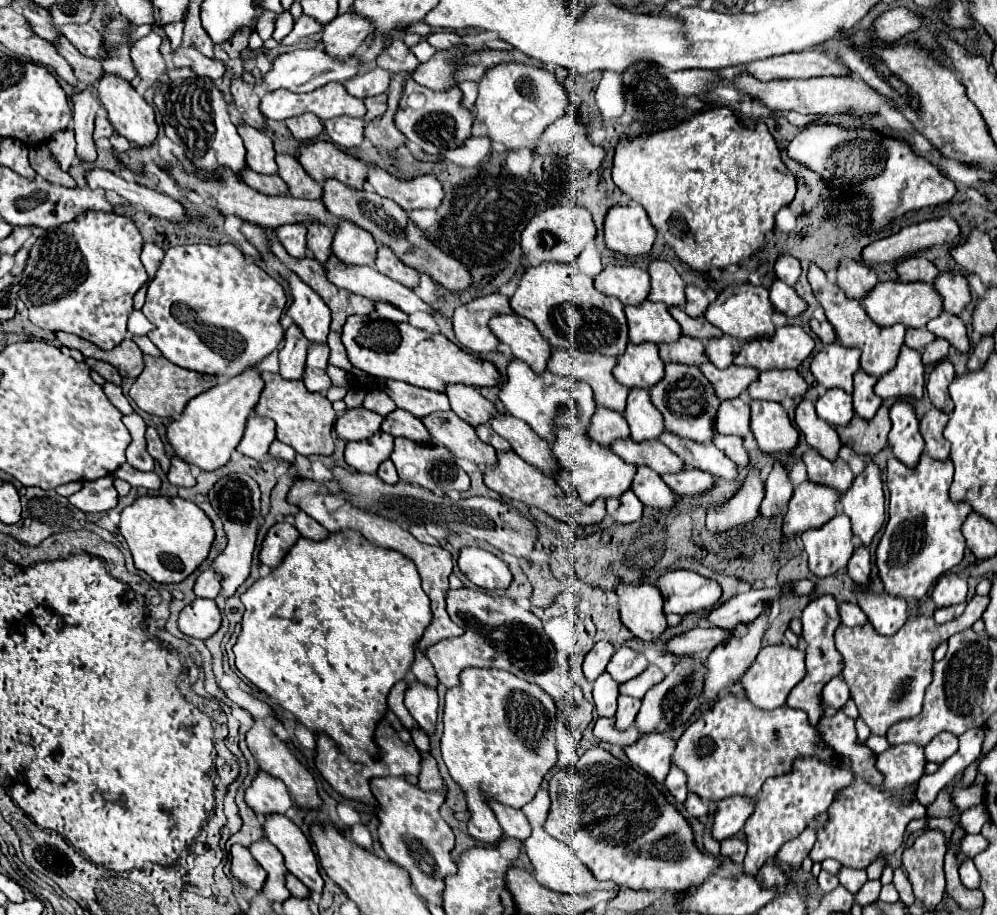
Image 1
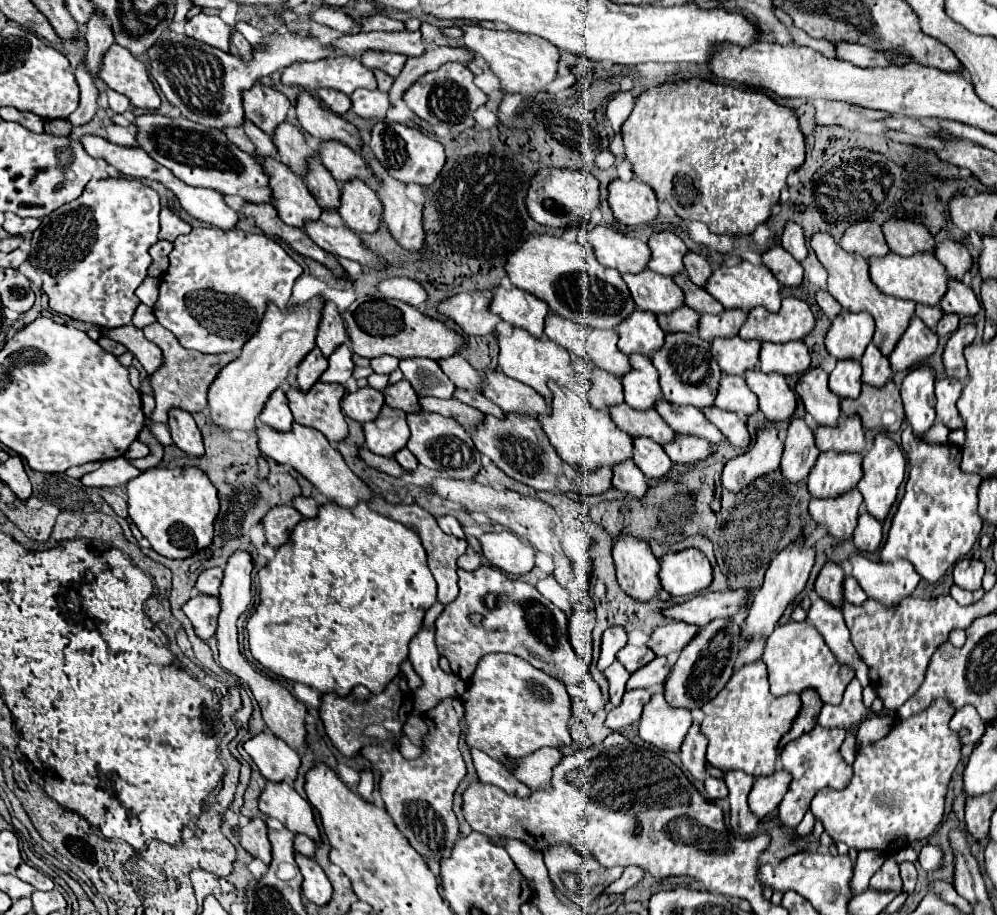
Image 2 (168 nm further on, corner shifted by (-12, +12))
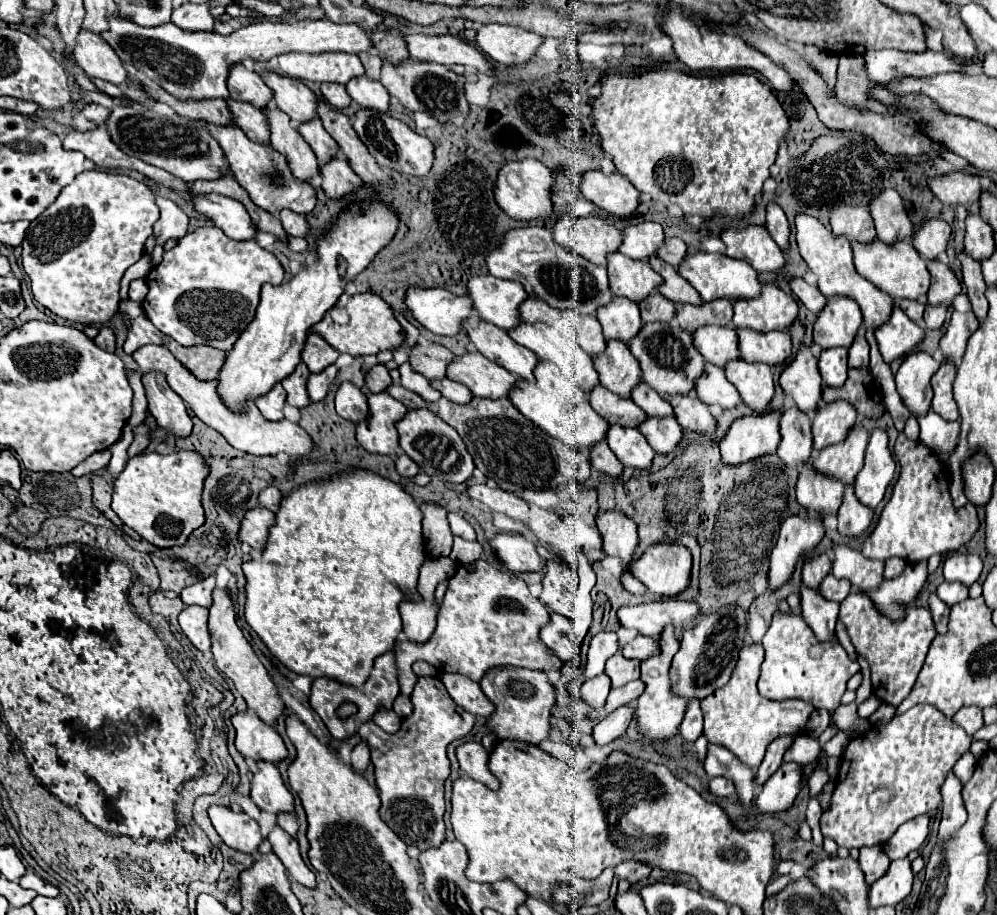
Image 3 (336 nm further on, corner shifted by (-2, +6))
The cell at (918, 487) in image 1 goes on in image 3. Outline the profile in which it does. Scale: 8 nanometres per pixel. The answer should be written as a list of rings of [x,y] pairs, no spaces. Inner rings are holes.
[[[904,434],[898,436],[896,446],[894,446],[894,454],[896,454],[896,458],[900,462],[900,478],[894,484],[892,498],[884,506],[876,528],[872,530],[872,534],[866,538],[866,542],[862,546],[862,556],[878,558],[878,560],[902,558],[906,564],[918,564],[918,562],[928,560],[932,554],[954,552],[960,546],[964,546],[976,534],[980,524],[978,524],[978,516],[976,516],[976,506],[974,504],[968,502],[962,508],[954,506],[952,496],[950,496],[950,486],[948,486],[946,464],[928,446],[924,446],[922,442],[912,442]]]

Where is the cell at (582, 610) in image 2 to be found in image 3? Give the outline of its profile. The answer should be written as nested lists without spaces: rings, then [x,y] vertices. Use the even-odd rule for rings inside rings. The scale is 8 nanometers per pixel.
[[[550,614],[550,624],[540,632],[542,642],[552,648],[562,662],[570,662],[578,654],[582,634],[574,628],[574,622],[560,614]]]

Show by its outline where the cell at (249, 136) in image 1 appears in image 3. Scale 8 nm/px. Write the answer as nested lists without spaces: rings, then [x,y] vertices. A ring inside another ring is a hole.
[[[242,64],[230,72],[230,98],[238,102],[248,102],[258,110],[268,108],[274,98],[274,92],[266,86],[266,82],[256,74],[246,70]]]

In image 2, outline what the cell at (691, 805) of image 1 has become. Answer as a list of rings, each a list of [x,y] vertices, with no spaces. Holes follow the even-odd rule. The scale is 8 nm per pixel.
[[[712,776],[706,778],[704,788],[706,788],[710,800],[722,800],[728,796],[728,788],[724,786],[724,780],[720,780],[720,778],[712,778]]]

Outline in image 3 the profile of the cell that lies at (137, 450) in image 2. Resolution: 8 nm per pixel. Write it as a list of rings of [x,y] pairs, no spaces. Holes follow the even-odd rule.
[[[140,424],[138,428],[134,428],[134,442],[128,448],[128,458],[136,456],[136,454],[142,454],[148,444],[150,444],[150,440],[148,440],[148,428],[144,424]]]

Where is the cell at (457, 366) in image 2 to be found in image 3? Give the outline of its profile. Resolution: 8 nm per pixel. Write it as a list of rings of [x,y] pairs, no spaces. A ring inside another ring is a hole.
[[[430,344],[430,346],[414,346],[410,352],[410,364],[414,370],[418,370],[422,376],[428,380],[442,380],[446,378],[446,368],[454,360],[454,354],[440,346],[440,344]]]

